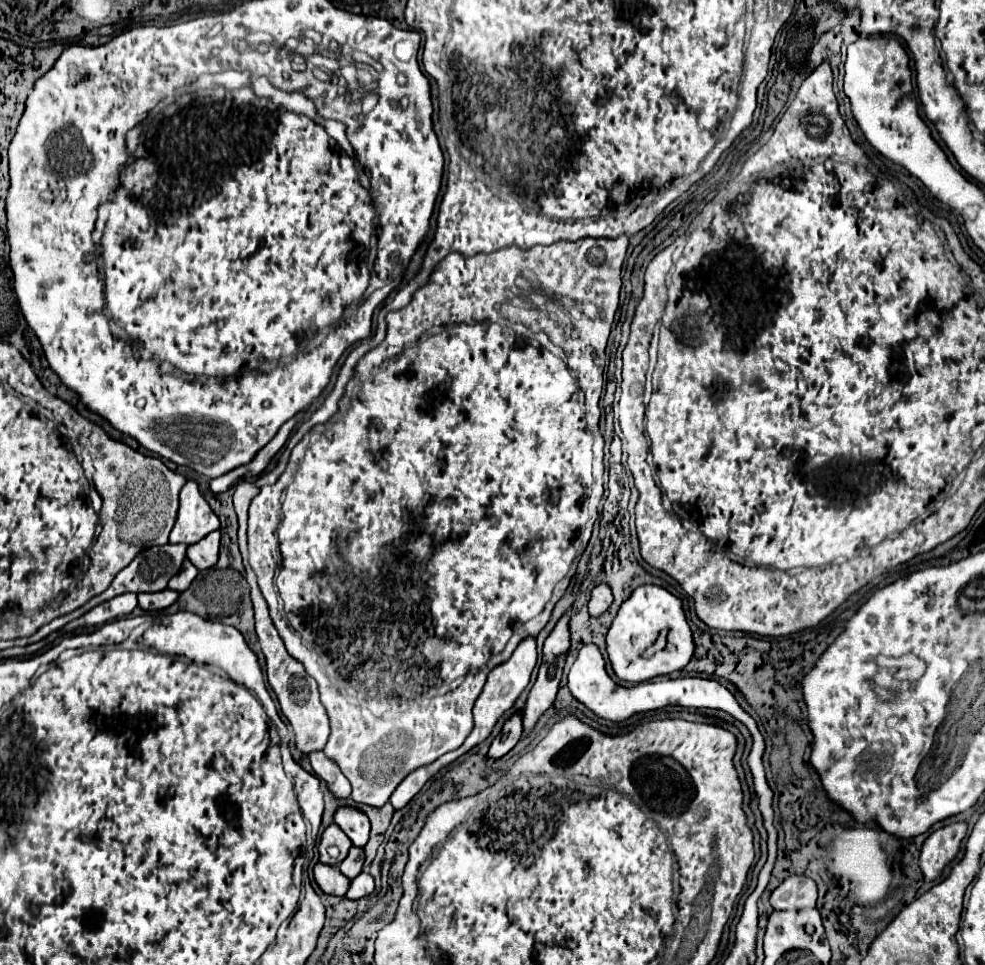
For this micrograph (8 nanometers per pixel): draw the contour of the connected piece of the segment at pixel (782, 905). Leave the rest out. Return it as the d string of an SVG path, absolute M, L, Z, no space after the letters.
M791 875L787 877L773 893L771 905L773 909L801 909L801 907L815 907L817 901L817 887L815 881L805 875Z

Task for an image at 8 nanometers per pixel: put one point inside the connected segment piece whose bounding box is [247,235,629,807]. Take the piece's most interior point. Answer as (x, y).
(423, 504)

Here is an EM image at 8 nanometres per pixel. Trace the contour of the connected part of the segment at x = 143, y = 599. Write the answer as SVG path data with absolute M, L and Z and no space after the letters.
M165 589L159 593L141 593L139 595L139 607L143 611L163 611L169 605L173 605L177 601L177 597L179 597L179 593L171 591L171 589Z

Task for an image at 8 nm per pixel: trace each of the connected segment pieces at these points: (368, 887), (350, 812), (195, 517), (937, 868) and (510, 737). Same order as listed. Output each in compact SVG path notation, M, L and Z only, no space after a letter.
M363 871L359 877L355 877L355 879L349 883L349 891L345 893L345 897L347 897L347 899L363 899L363 897L371 895L373 889L375 889L373 877L371 877L367 871Z
M341 807L335 813L335 823L351 839L353 847L365 847L369 839L369 819L353 807Z
M187 481L179 493L179 511L169 543L193 545L201 541L207 533L219 529L219 519L199 493L195 481Z
M951 823L933 831L923 843L919 865L927 881L933 881L941 875L947 863L955 859L961 849L961 841L967 835L967 823Z
M515 713L509 721L505 721L503 731L491 743L491 747L487 751L487 759L501 759L505 753L509 753L521 739L521 731L523 729L519 727L519 713Z

